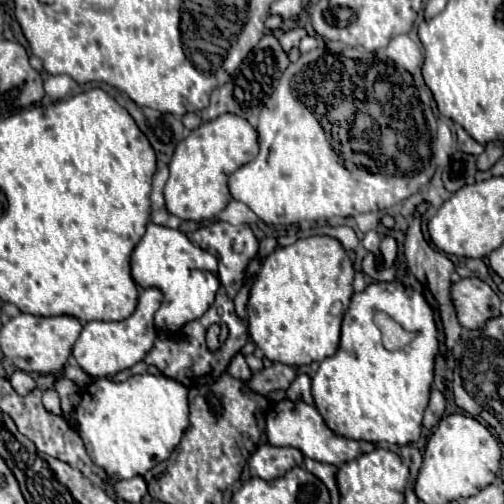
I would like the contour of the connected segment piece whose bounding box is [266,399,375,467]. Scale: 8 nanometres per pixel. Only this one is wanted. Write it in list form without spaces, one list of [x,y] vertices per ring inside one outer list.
[[[284,399],[275,403],[266,416],[266,437],[270,445],[290,445],[300,449],[306,457],[320,461],[320,463],[330,463],[330,465],[342,465],[346,461],[356,459],[358,455],[369,453],[375,449],[375,445],[366,441],[354,441],[336,435],[322,419],[318,409],[314,405],[306,405],[304,401],[290,401]]]

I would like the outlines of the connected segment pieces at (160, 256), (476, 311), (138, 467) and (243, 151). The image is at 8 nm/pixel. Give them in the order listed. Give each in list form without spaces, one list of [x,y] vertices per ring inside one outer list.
[[[148,223],[148,229],[132,253],[132,277],[140,287],[160,287],[164,301],[156,311],[156,325],[169,333],[177,333],[184,323],[198,319],[212,305],[220,287],[216,275],[218,259],[194,245],[182,231]]]
[[[478,277],[458,279],[452,285],[452,301],[466,329],[482,329],[486,321],[500,315],[500,297]]]
[[[134,375],[122,383],[94,379],[80,397],[76,407],[78,433],[86,453],[108,473],[110,479],[130,479],[144,475],[158,463],[166,461],[176,449],[188,427],[188,389],[164,375]]]
[[[224,113],[214,121],[204,121],[198,129],[194,129],[186,139],[182,139],[172,155],[170,161],[170,177],[164,187],[164,199],[166,199],[166,209],[184,219],[184,221],[204,221],[204,219],[214,219],[230,201],[230,191],[228,191],[228,175],[234,173],[238,167],[244,163],[252,161],[258,155],[258,133],[256,129],[238,115]]]

